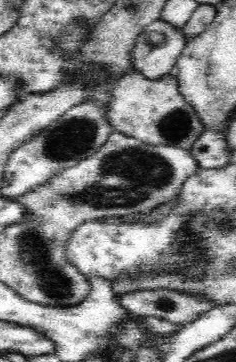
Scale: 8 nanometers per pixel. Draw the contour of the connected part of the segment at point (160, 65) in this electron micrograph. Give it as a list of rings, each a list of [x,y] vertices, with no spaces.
[[[163,19],[146,25],[135,45],[133,67],[147,77],[160,78],[174,72],[188,38],[182,28]]]

